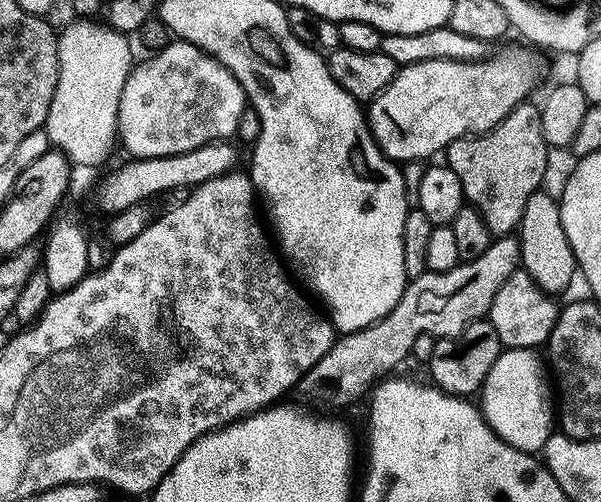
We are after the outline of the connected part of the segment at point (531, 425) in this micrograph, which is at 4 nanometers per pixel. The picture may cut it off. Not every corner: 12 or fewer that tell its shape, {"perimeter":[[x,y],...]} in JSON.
{"perimeter":[[502,349],[479,390],[507,444],[544,451],[555,398],[542,355]]}

